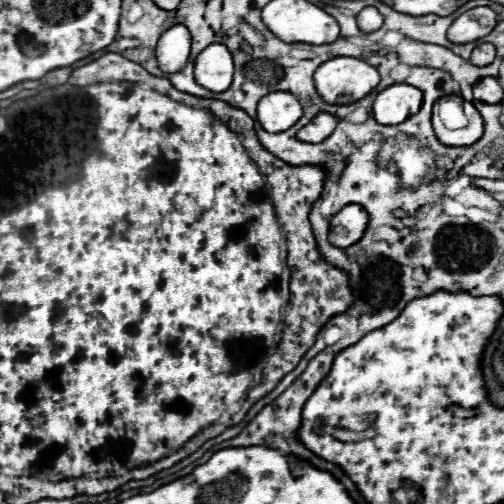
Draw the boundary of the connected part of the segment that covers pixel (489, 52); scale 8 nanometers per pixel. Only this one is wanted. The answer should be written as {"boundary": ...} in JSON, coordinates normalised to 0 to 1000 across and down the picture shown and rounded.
{"boundary":[[[952,85],[940,93],[937,101],[937,113],[933,113],[933,125],[937,129],[972,129],[984,113],[984,97],[976,93],[976,85]]]}

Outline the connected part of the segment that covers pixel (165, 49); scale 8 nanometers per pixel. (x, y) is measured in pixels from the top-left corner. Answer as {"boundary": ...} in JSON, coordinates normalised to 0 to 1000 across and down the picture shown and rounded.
{"boundary":[[[345,50],[321,65],[310,89],[310,121],[325,145],[365,137],[377,109],[377,65],[365,50]]]}

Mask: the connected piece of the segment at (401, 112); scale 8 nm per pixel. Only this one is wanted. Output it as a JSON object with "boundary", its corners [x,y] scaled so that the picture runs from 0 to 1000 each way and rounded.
{"boundary":[[[786,165],[754,181],[742,196],[742,236],[758,248],[790,248],[813,228],[825,228],[837,208],[837,181],[810,169]]]}

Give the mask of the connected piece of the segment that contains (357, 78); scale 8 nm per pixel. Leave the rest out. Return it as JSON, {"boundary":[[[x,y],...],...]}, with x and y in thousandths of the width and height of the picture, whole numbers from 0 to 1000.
{"boundary":[[[659,113],[623,145],[631,188],[667,208],[706,204],[754,165],[746,133],[706,113]]]}

